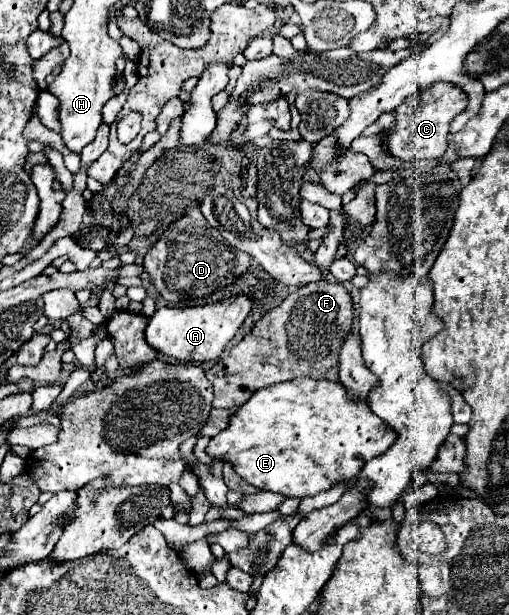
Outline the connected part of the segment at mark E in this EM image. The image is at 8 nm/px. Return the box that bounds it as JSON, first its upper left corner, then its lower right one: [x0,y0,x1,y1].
[206,376,396,498]

